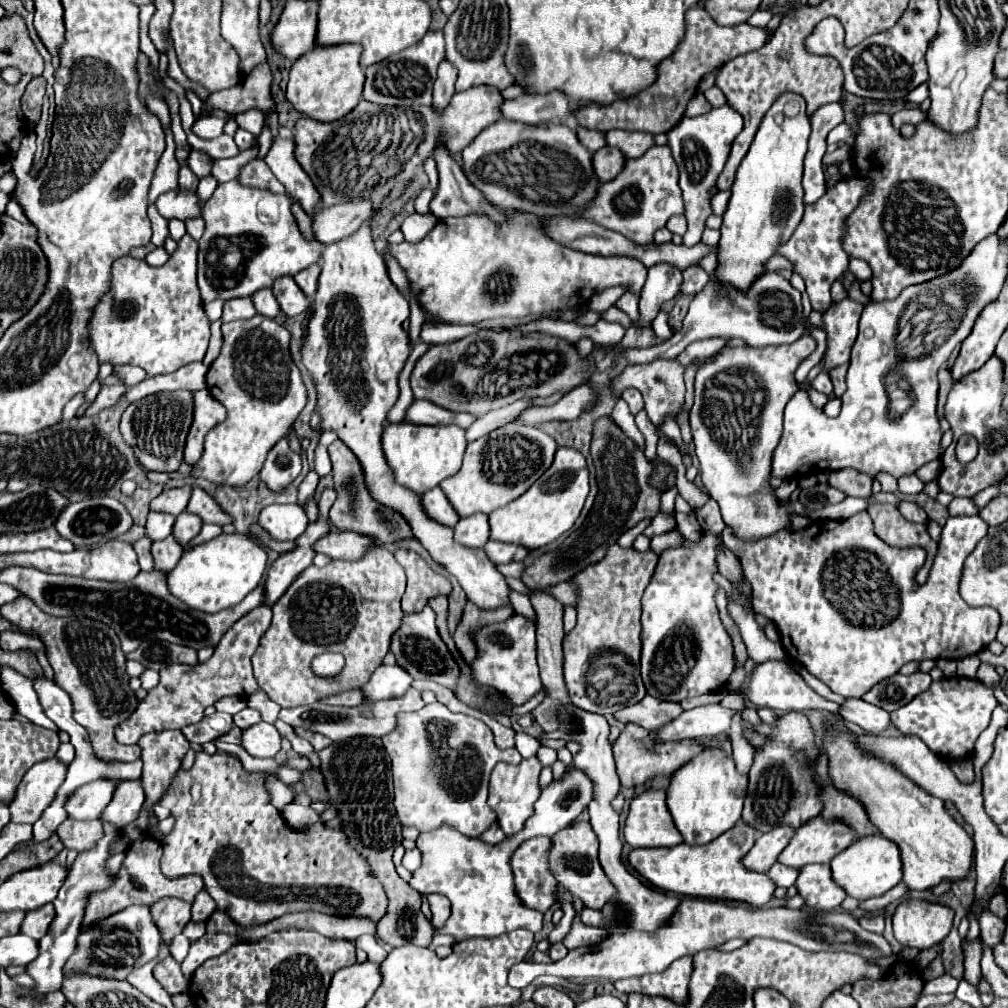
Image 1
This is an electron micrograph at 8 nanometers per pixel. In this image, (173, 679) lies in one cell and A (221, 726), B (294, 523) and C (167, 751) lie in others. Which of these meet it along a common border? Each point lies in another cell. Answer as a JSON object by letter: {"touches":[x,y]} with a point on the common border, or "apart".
{"A":{"touches":[192,723]},"B":"apart","C":{"touches":[157,731]}}

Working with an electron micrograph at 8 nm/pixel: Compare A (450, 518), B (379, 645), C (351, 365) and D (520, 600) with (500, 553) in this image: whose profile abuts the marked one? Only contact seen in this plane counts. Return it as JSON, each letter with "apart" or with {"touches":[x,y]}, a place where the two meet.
{"A":"apart","B":"apart","C":{"touches":[488,557]},"D":"apart"}

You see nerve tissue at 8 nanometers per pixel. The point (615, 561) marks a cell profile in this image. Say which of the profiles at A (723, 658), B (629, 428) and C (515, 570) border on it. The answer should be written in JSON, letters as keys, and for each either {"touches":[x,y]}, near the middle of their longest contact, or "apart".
{"A":{"touches":[641,627]},"B":"apart","C":"apart"}

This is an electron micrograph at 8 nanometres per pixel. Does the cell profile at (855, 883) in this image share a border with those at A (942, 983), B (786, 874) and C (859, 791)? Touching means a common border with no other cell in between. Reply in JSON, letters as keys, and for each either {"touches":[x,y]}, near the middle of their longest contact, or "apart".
{"A":"apart","B":"apart","C":{"touches":[898,851]}}

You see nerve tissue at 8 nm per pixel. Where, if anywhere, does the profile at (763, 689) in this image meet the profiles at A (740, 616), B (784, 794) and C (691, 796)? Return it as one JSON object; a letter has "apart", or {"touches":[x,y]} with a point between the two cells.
{"A":{"touches":[772,659]},"B":{"touches":[791,711]},"C":"apart"}

